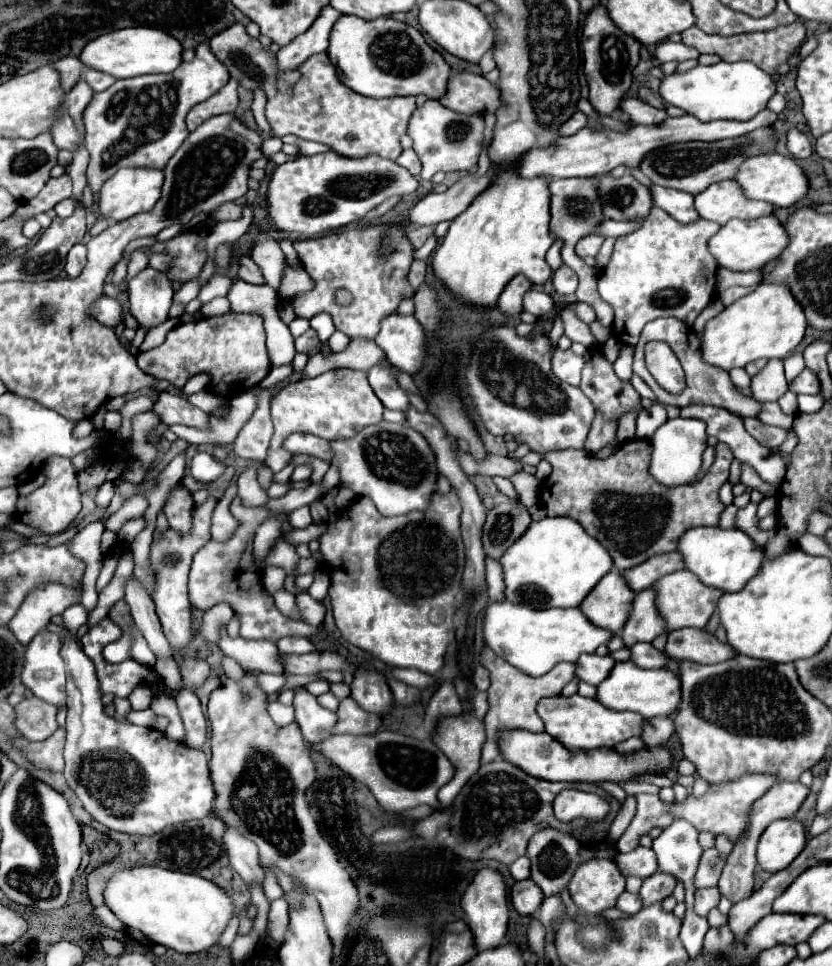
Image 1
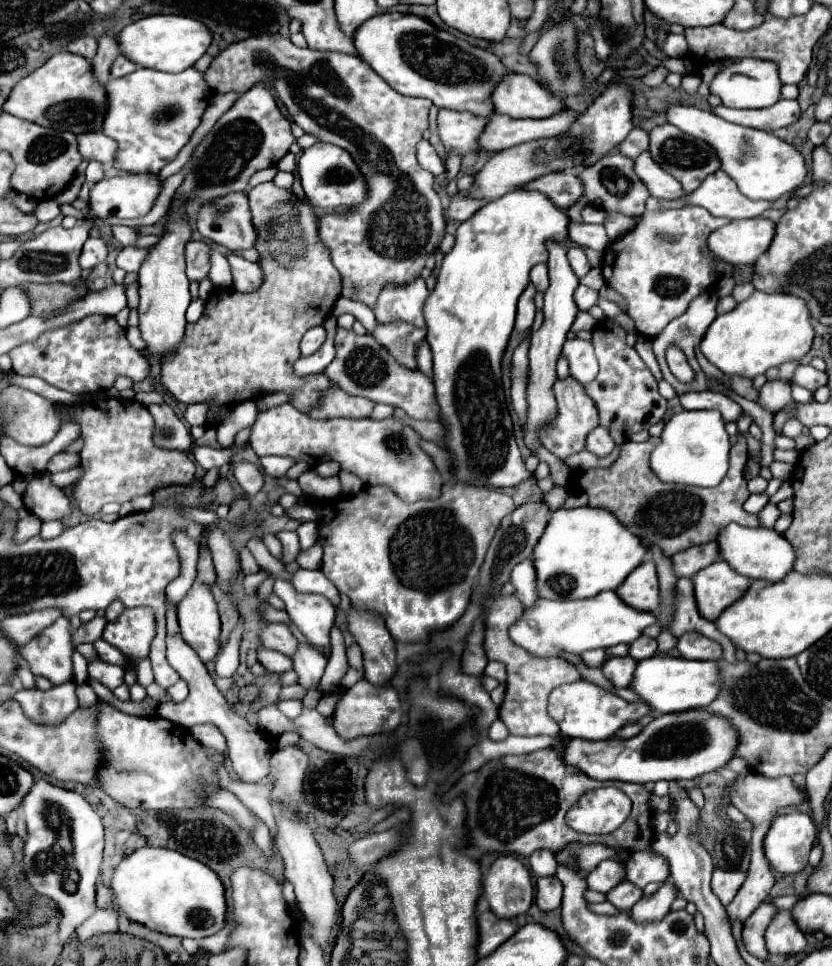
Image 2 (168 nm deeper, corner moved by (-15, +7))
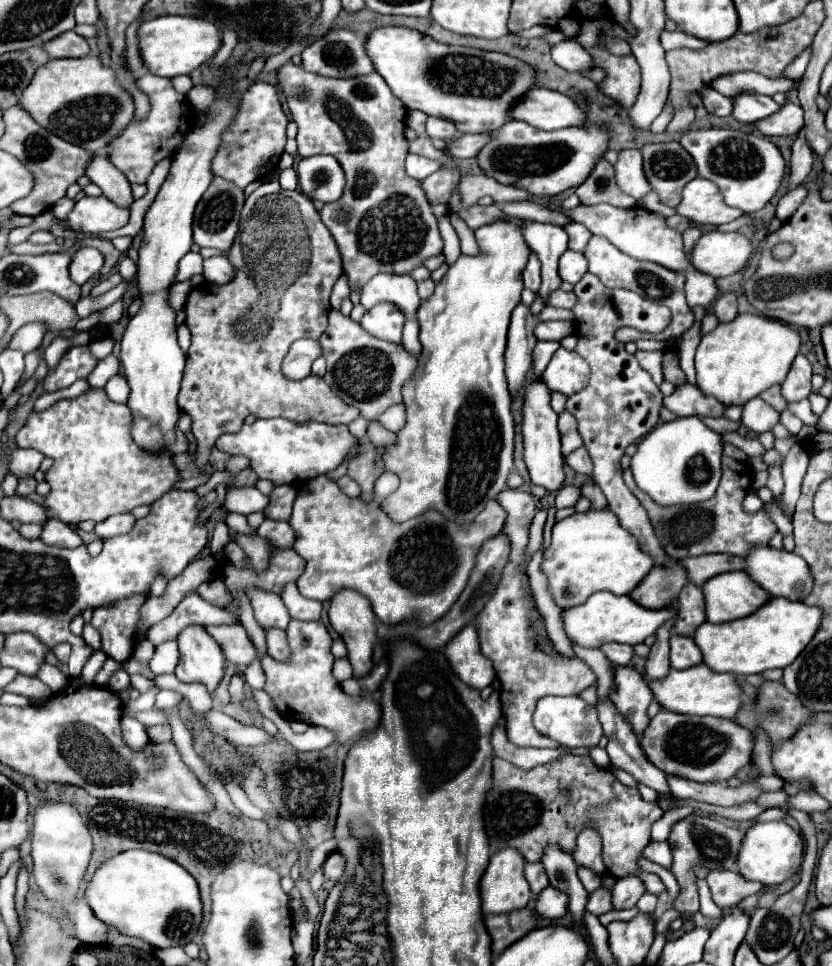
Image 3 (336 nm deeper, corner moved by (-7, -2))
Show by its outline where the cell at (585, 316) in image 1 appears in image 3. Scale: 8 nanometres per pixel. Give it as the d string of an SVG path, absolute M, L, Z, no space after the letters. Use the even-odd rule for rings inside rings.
M556 290L556 292L552 292L552 296L548 296L546 304L554 306L554 308L572 308L576 304L576 296L574 296L574 292Z

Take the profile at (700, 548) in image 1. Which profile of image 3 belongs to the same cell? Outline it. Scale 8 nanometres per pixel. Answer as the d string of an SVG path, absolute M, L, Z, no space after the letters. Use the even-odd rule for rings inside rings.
M770 546L752 548L752 552L746 556L746 572L752 580L756 580L764 590L768 590L772 596L784 596L788 600L802 602L812 592L812 574L804 558L796 556L794 552L786 550L774 550Z

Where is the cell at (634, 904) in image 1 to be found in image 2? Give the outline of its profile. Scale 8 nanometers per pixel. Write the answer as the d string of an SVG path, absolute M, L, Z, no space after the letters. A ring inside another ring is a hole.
M622 881L620 885L616 885L616 887L608 893L608 901L610 901L618 911L630 911L630 907L634 907L642 897L644 897L642 889L636 887L634 883L628 883L628 881Z

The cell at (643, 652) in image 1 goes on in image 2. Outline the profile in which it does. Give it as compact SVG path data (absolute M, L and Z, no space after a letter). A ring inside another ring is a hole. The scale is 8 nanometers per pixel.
M640 635L640 639L636 639L632 645L630 645L630 655L634 659L648 659L648 657L654 657L658 653L658 643L656 639L652 637L646 637L646 635Z

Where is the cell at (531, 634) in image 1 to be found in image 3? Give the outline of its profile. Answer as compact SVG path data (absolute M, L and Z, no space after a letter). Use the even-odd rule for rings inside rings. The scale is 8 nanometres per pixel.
M596 592L588 598L588 602L564 612L564 628L568 638L584 648L600 648L602 644L608 642L622 642L634 646L652 636L664 622L670 622L674 618L676 618L674 608L650 610L642 608L628 596L616 596L612 592Z

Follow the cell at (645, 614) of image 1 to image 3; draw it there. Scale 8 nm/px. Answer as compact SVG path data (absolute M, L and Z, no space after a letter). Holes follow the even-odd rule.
M688 582L684 590L680 592L680 612L674 624L674 632L682 636L694 636L696 628L706 622L704 616L704 594L702 588L696 588L696 584Z

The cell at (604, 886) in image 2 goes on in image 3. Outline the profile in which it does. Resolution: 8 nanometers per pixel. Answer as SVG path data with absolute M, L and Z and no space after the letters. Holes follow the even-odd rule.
M578 866L578 876L580 876L580 880L582 880L582 884L584 884L584 888L586 888L588 892L600 888L600 876L598 876L596 872L592 872L590 868Z

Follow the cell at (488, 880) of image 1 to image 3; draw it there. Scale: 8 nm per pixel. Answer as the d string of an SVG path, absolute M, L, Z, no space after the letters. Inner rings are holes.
M514 848L494 852L490 864L480 880L482 912L512 912L524 908L530 898L530 886L524 878L524 856Z

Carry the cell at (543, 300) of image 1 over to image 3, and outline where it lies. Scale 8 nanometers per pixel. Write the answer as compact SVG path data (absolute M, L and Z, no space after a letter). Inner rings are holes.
M536 252L530 254L522 276L524 276L524 286L532 292L538 292L538 288L540 288L540 260L538 260Z

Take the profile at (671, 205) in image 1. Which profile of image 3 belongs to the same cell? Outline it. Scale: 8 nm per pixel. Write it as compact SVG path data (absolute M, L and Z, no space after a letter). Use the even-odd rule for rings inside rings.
M638 150L618 152L618 162L614 164L614 176L618 188L636 200L640 200L644 194L648 194L648 190L652 190L644 176L642 154Z

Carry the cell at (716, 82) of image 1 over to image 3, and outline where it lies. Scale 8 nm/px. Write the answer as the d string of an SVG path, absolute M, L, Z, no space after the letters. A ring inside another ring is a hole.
M740 94L734 98L734 112L732 116L740 122L754 124L758 120L764 120L780 110L780 104L776 104L770 96L762 94Z

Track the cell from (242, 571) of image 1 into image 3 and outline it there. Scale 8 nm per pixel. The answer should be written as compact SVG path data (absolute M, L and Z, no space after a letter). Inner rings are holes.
M250 590L250 598L252 598L254 616L262 628L270 628L270 626L286 628L290 616L288 616L284 602L276 594Z

